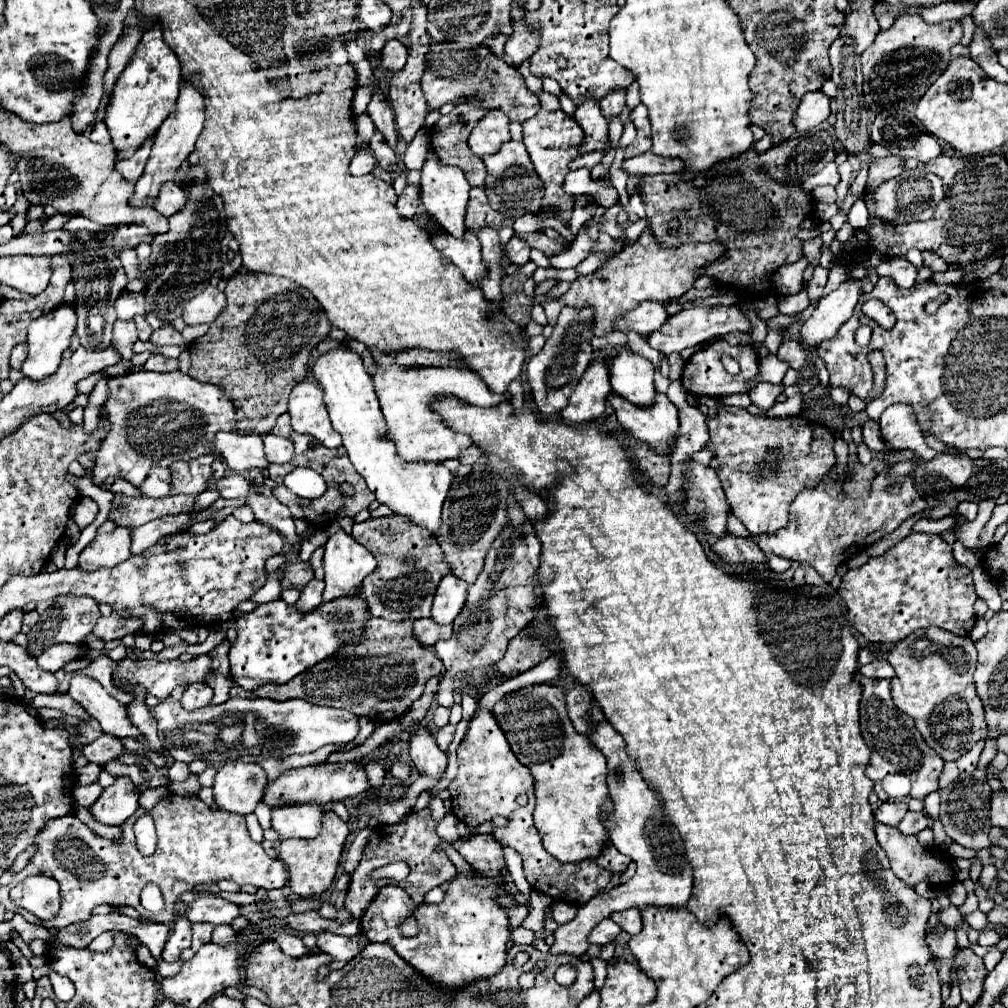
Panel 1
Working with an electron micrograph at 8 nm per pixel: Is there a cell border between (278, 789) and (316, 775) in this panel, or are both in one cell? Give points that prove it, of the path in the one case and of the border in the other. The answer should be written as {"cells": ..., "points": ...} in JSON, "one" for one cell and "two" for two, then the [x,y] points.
{"cells":"one","points":[[300,778]]}

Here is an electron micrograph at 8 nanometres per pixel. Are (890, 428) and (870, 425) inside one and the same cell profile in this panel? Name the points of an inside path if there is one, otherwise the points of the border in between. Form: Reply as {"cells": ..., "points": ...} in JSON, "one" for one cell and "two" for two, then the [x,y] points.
{"cells":"two","points":[[878,421],[880,426],[880,435],[883,437],[883,440],[885,441],[887,454]]}

